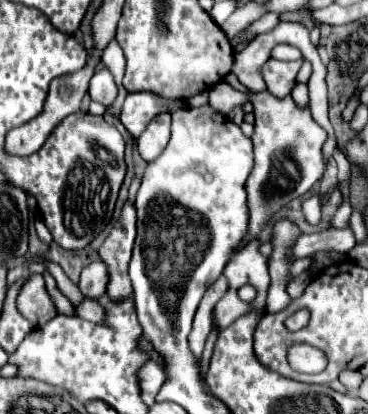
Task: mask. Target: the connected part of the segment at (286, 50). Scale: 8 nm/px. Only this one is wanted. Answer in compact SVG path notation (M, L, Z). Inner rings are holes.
M279 44L277 48L273 48L271 56L277 60L297 60L297 58L301 58L301 52L289 44Z

